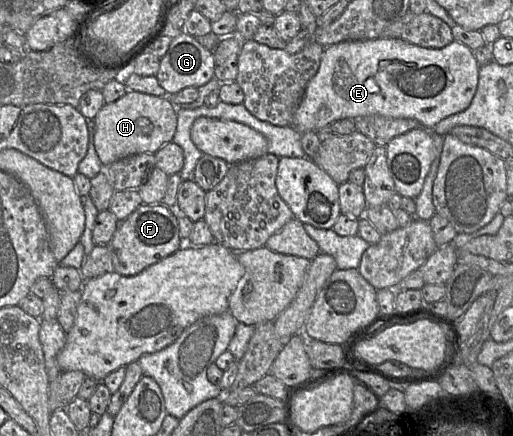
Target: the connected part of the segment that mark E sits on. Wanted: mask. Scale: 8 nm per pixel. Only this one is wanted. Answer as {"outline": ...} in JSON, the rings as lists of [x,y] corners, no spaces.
{"outline":[[[396,38],[343,41],[324,48],[319,69],[309,81],[290,126],[303,134],[316,132],[341,119],[381,115],[415,119],[433,131],[441,120],[469,107],[478,80],[479,65],[473,51],[459,41],[454,40],[443,48],[424,48]]]}

